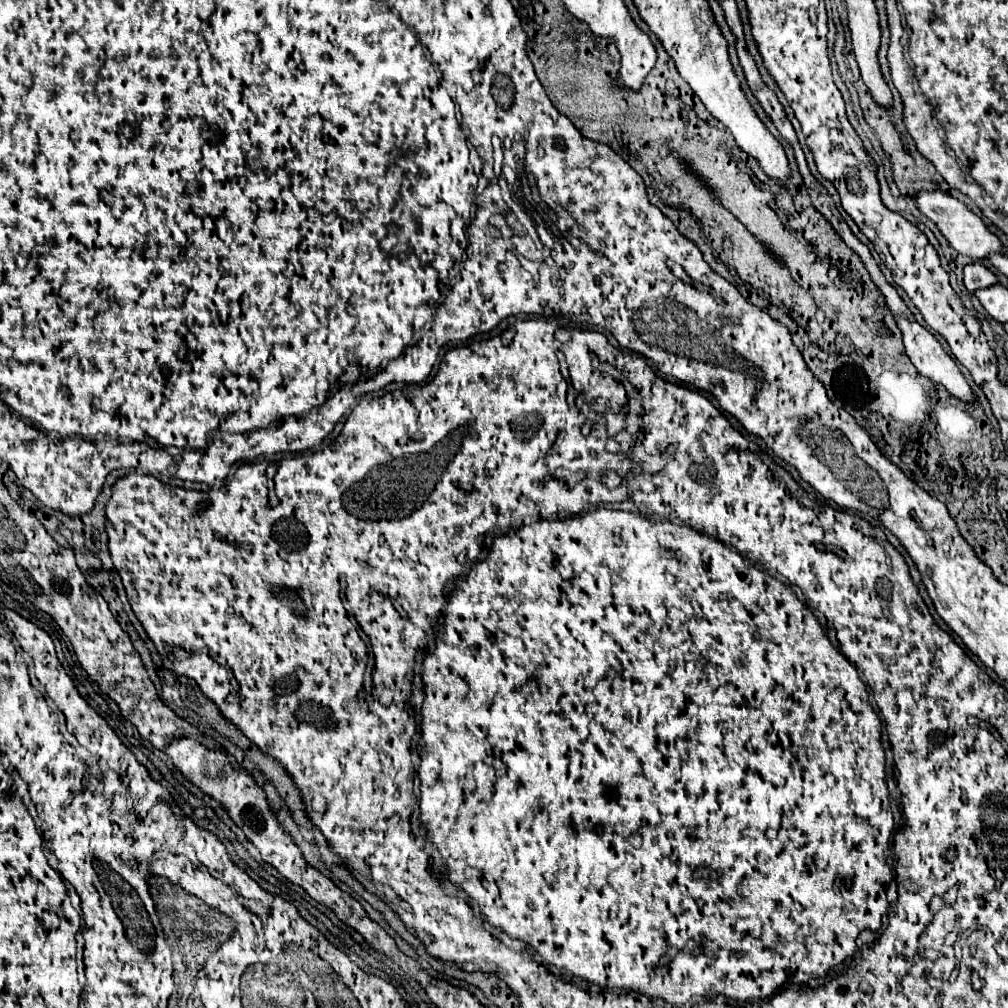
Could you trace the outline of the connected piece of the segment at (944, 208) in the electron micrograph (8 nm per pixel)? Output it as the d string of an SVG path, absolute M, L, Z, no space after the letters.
M920 192L916 196L916 206L940 228L940 232L948 238L950 246L960 252L966 254L974 260L986 260L990 254L1006 254L1006 246L1000 242L1000 238L996 234L992 234L988 230L988 226L982 222L982 218L978 218L974 212L970 212L966 208L964 202L952 198L950 194L944 192Z

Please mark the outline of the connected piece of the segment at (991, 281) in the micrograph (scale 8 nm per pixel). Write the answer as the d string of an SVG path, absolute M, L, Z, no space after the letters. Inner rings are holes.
M970 262L964 270L964 286L970 292L976 292L980 288L990 288L998 284L998 278L986 268L982 266L982 262Z

